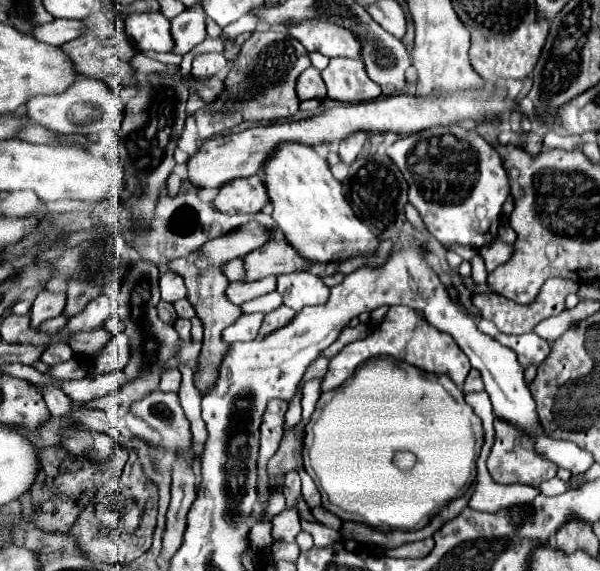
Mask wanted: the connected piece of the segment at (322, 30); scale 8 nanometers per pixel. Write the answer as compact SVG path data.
M307 19L295 25L285 25L283 29L301 41L307 51L319 51L327 57L359 57L361 45L357 37L335 23Z

